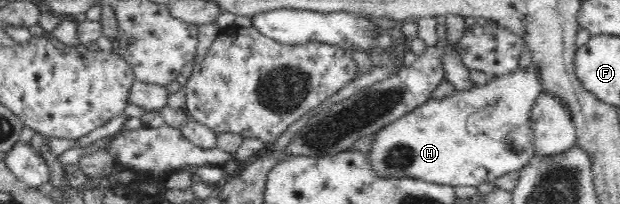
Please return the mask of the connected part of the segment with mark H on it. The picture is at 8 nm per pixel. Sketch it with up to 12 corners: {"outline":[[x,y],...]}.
{"outline":[[532,62],[375,132],[383,179],[460,188],[534,158]]}

